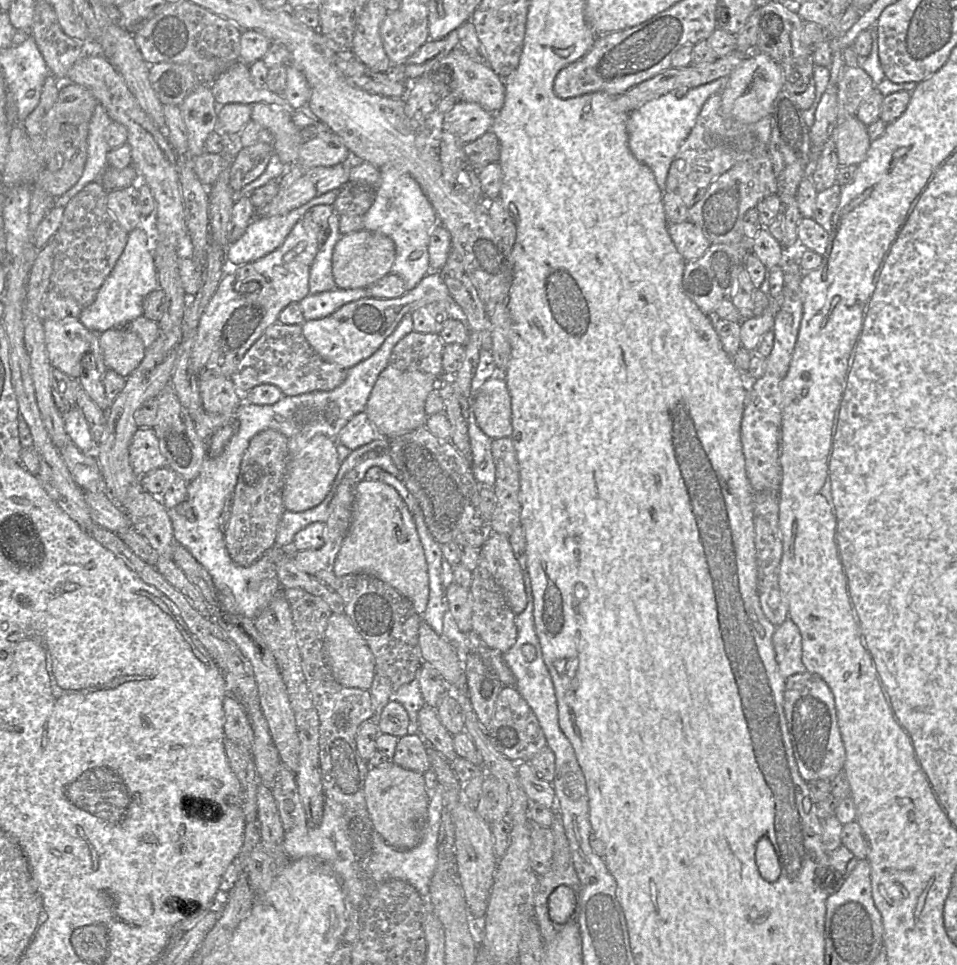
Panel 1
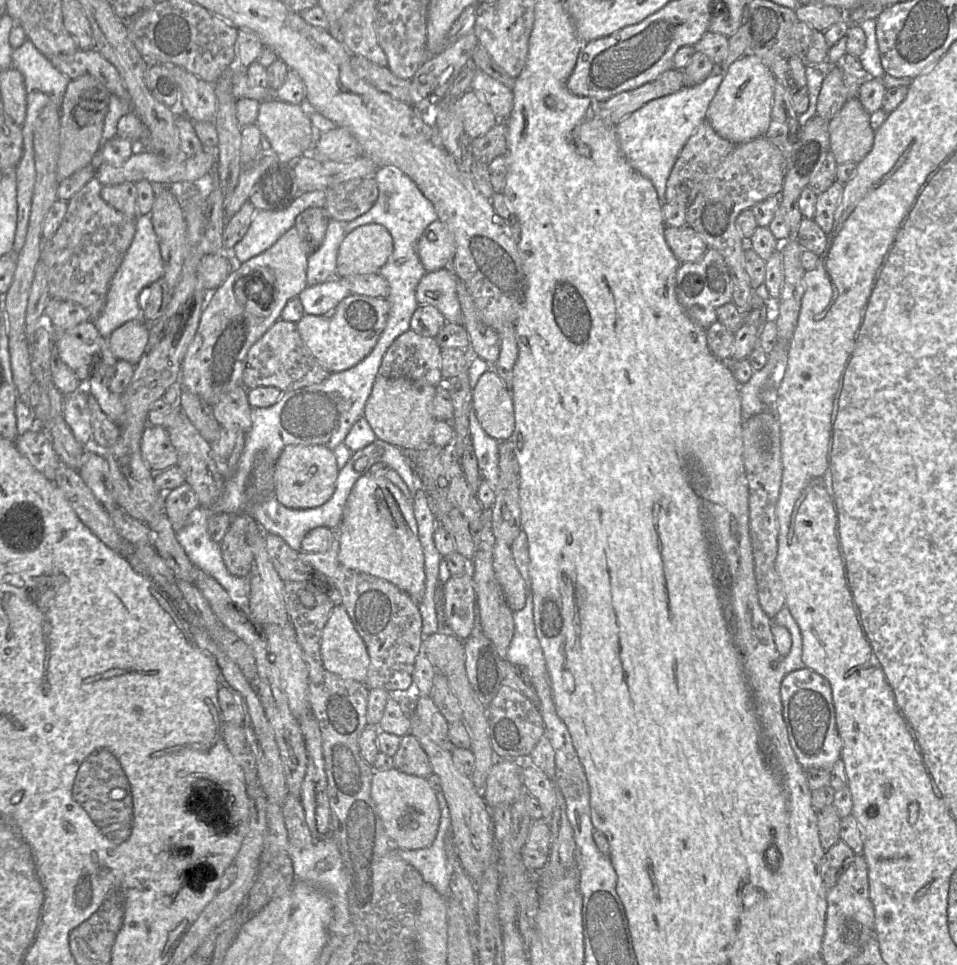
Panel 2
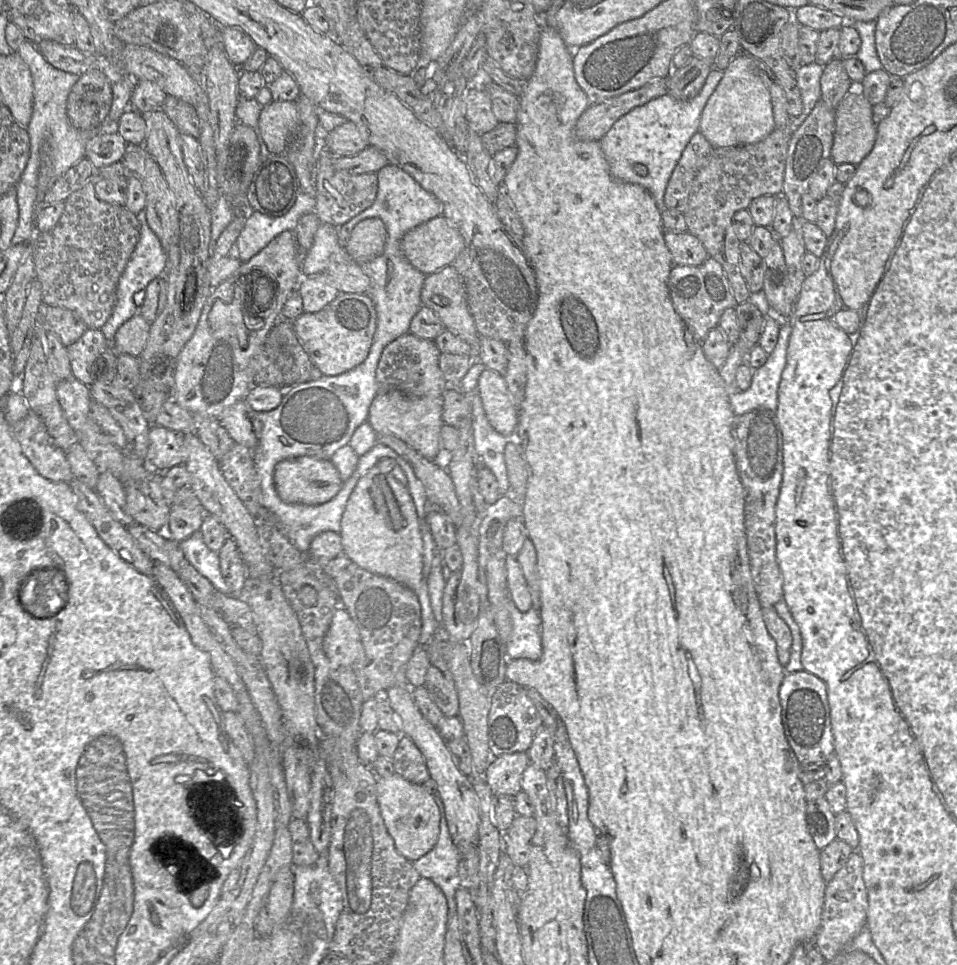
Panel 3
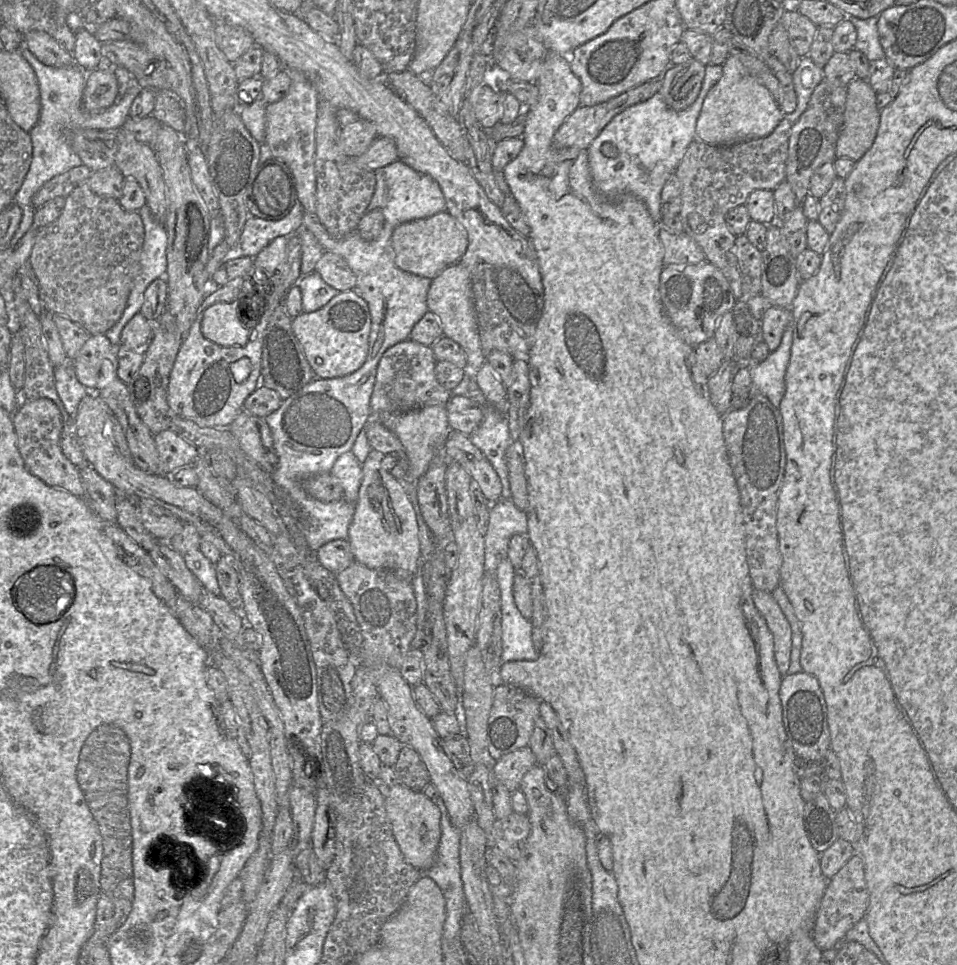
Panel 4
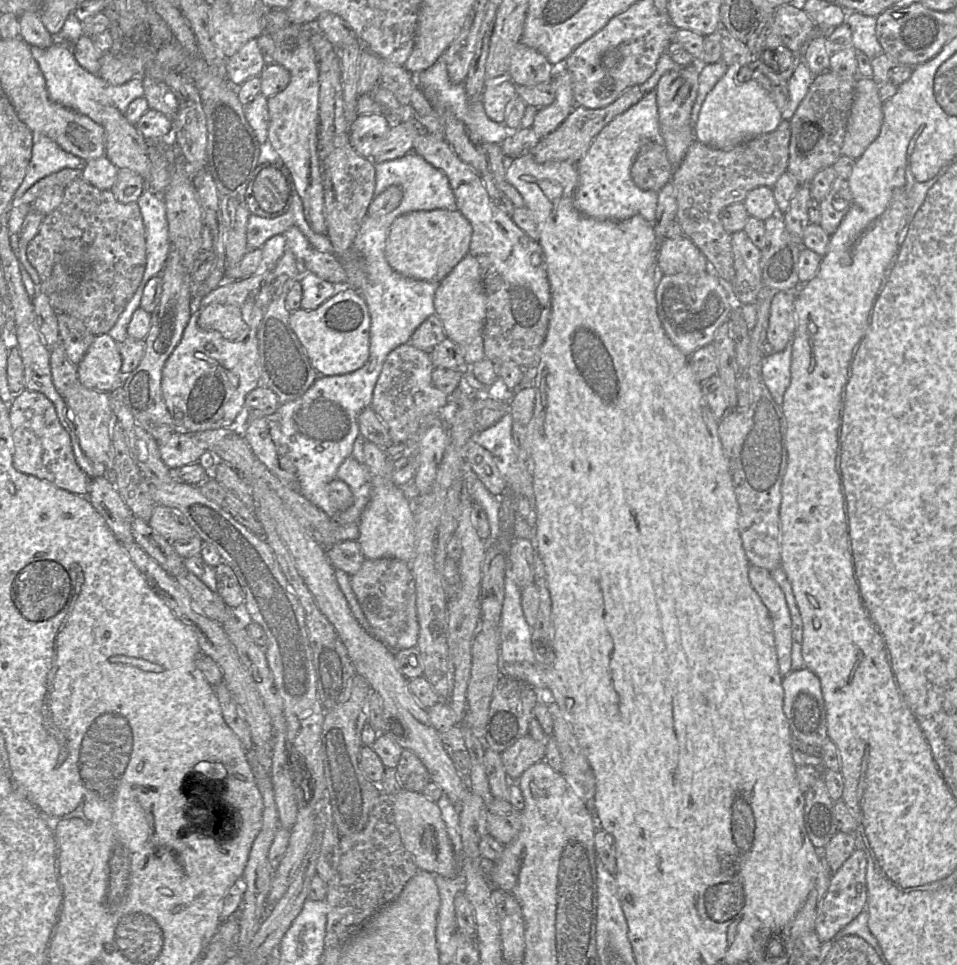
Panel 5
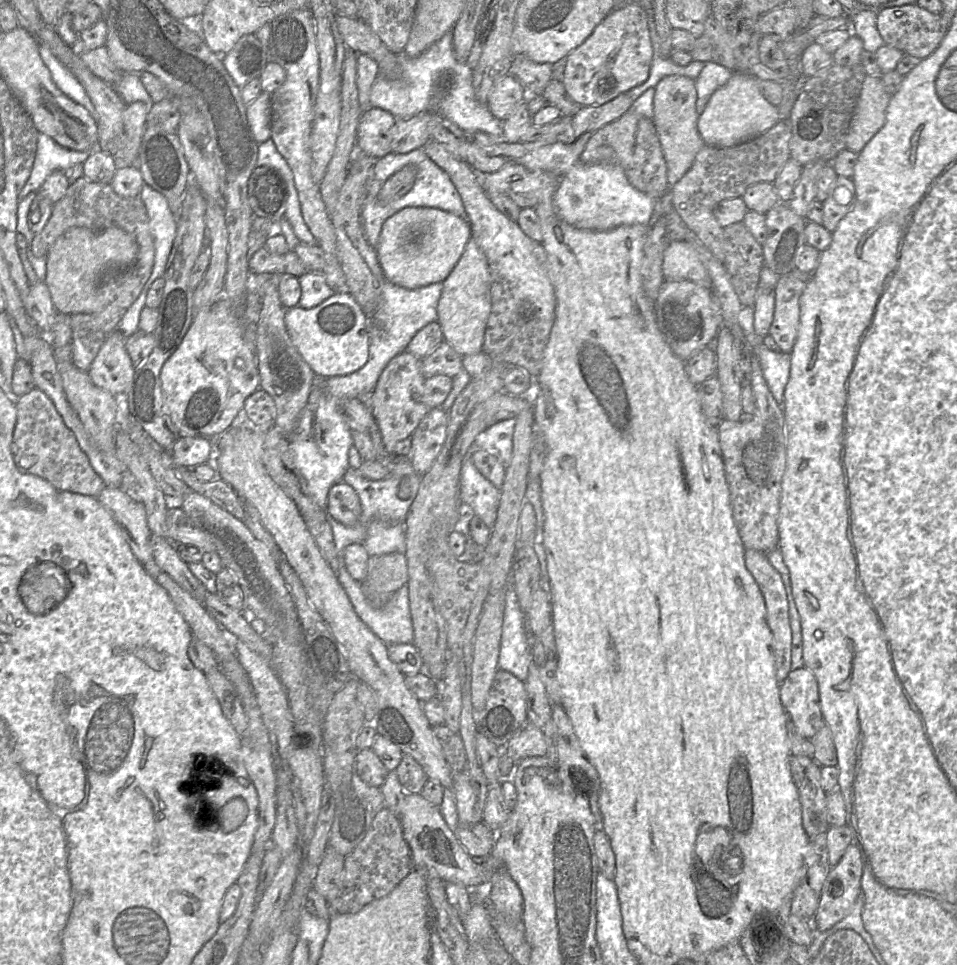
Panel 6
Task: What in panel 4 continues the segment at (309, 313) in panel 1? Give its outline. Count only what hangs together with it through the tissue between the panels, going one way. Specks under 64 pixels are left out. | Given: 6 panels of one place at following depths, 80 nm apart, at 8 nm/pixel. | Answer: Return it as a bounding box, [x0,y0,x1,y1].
[297,272,339,312]

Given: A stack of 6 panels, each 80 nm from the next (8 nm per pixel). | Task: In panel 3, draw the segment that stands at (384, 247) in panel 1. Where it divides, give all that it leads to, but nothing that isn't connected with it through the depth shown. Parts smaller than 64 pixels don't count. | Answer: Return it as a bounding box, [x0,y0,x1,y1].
[343,217,387,264]

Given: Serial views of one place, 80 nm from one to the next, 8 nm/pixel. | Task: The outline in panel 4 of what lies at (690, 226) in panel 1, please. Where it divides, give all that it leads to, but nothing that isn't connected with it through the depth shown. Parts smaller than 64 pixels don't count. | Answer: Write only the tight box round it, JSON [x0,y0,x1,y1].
[659,226,706,265]

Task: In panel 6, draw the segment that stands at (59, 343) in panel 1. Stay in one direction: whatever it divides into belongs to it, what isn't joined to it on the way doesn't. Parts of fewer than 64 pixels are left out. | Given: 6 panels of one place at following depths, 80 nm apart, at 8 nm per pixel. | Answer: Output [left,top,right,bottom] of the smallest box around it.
[87,331,135,396]

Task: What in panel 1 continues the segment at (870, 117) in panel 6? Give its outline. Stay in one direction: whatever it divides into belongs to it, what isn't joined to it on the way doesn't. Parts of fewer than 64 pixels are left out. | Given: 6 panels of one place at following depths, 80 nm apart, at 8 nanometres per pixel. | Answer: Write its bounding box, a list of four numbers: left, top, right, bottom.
[831,116,871,166]

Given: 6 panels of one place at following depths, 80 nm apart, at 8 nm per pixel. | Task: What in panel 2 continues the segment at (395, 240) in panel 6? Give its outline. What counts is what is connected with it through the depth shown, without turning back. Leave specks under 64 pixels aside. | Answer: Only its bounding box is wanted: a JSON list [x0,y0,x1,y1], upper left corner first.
[417,219,455,272]

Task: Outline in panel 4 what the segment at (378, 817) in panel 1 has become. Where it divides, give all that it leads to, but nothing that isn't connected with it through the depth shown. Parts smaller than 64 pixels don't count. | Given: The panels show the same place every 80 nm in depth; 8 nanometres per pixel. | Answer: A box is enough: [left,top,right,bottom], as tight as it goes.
[385,784,441,870]

